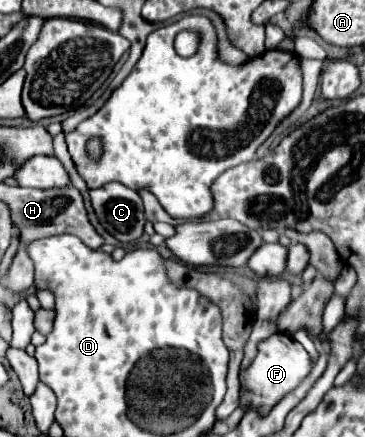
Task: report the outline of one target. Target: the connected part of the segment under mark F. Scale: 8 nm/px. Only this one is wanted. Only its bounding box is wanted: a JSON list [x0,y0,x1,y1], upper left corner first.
[239,332,313,416]

